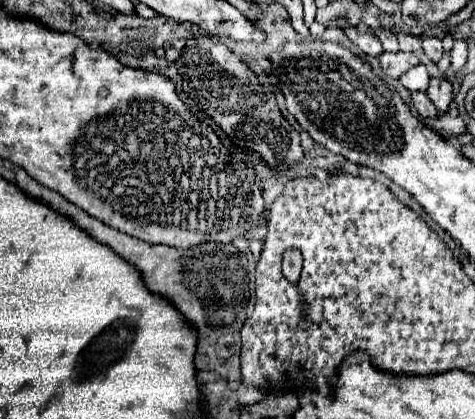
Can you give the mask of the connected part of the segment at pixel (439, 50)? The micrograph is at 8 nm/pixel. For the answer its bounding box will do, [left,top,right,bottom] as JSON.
[423,37,443,61]

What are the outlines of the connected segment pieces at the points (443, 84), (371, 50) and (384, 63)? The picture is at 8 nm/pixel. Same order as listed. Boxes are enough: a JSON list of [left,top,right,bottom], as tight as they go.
[[427,79,453,115],[345,29,383,57],[379,53,419,79]]

